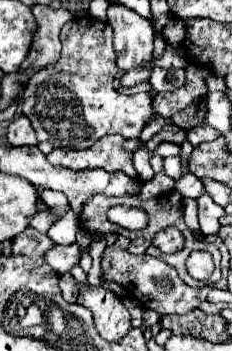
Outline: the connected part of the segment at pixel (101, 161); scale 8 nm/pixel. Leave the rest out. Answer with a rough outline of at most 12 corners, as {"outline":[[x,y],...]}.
{"outline":[[118,136],[82,152],[56,148],[46,158],[70,170],[122,168],[138,178]]}

